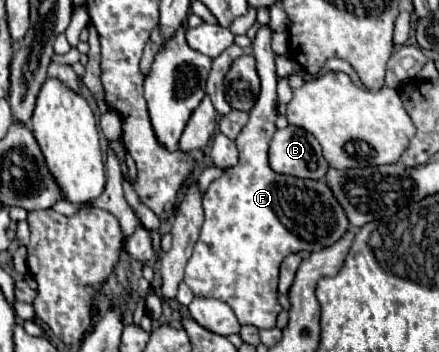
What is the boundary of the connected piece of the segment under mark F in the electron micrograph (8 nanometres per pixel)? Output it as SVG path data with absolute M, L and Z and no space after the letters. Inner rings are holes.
M269 26L257 32L251 48L257 60L261 92L247 124L235 138L239 162L213 180L203 196L205 220L185 268L185 284L197 298L217 298L229 304L235 316L241 316L243 326L249 324L261 330L273 328L281 312L277 280L283 258L309 248L333 246L349 230L349 222L327 182L275 174L271 170L267 148L277 130L277 74Z

